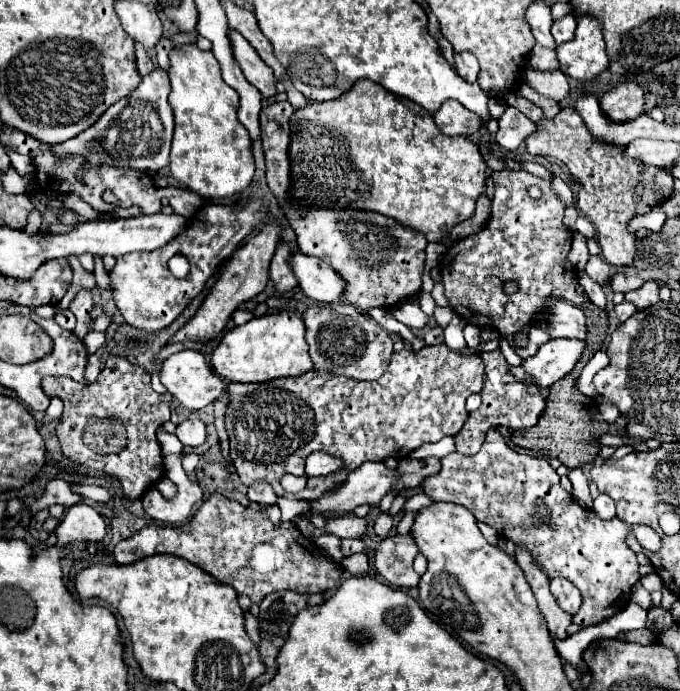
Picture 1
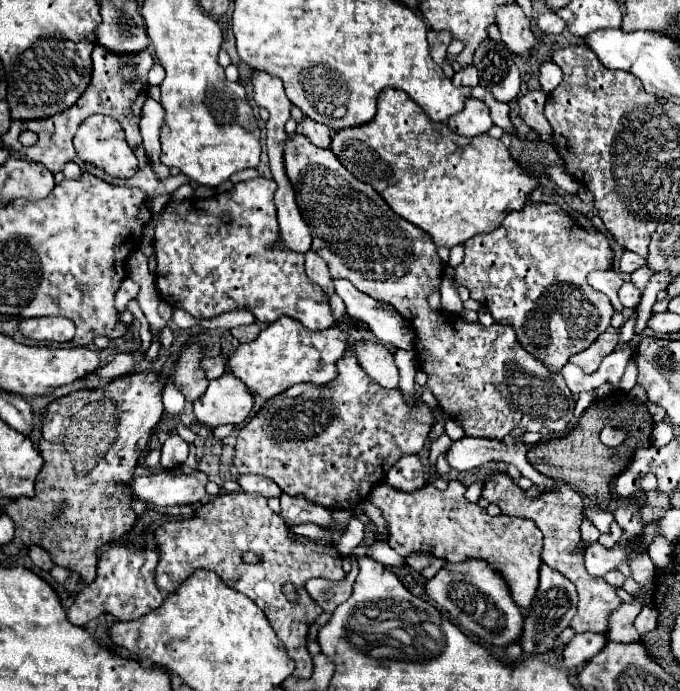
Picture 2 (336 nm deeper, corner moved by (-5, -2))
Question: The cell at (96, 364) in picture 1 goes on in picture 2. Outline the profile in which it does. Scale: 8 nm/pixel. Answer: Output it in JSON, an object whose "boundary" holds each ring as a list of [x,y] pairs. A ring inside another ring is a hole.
{"boundary":[[[121,351],[121,353],[115,355],[115,359],[111,363],[107,363],[101,369],[97,369],[97,375],[105,377],[105,379],[114,379],[131,373],[135,367],[137,367],[137,357],[133,353]]]}

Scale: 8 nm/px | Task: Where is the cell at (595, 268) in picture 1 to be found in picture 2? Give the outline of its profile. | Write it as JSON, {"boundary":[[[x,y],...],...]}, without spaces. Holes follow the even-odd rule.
{"boundary":[[[623,283],[621,289],[619,289],[619,299],[623,303],[623,307],[635,307],[639,303],[639,297],[641,293],[637,291],[637,287],[633,283]]]}

